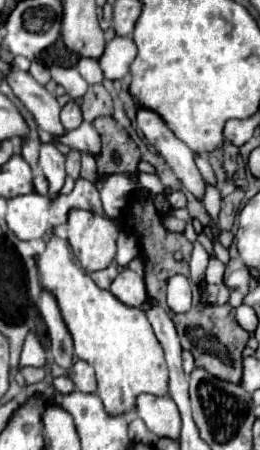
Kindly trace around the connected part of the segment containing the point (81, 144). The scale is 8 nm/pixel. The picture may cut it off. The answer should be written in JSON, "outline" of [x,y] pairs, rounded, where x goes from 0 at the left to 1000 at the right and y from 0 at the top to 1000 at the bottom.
{"outline":[[[319,271],[296,289],[254,293],[238,302],[200,302],[200,313],[238,318],[265,329],[288,329],[304,338],[342,338],[342,342],[381,342],[388,316],[365,280],[350,271]]]}

